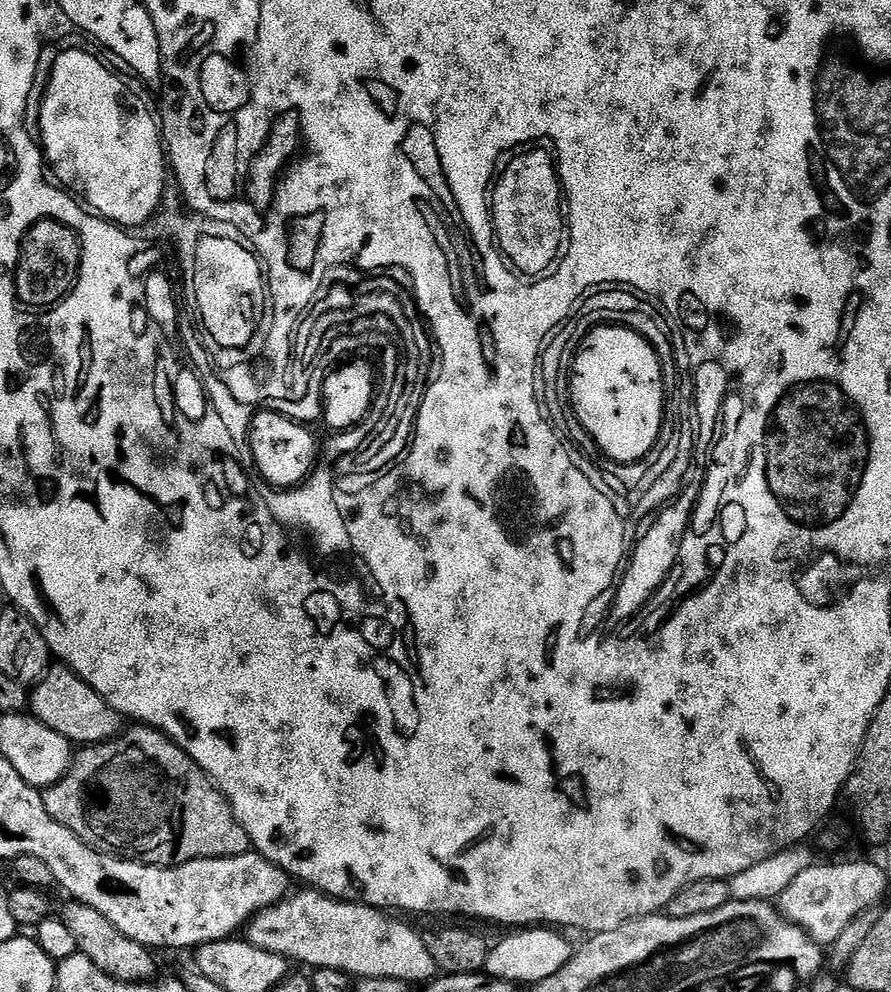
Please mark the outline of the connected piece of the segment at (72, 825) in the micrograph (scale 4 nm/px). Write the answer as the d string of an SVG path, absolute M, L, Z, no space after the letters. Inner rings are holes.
M147 726L128 727L120 732L118 738L107 740L102 744L89 744L81 747L78 755L73 759L72 765L68 767L68 773L53 788L43 789L44 805L50 818L54 818L54 822L66 826L66 830L78 834L78 838L96 852L101 852L107 856L119 856L121 860L137 860L140 864L151 864L153 868L177 868L180 864L185 864L191 860L234 858L246 854L252 848L250 838L238 822L230 802L225 798L224 793L208 779L208 775L163 732Z

